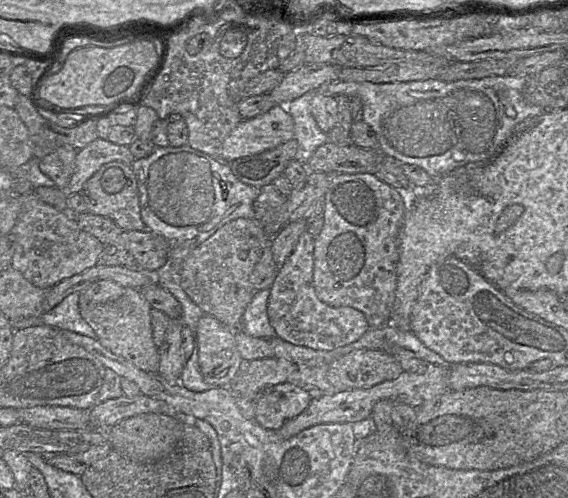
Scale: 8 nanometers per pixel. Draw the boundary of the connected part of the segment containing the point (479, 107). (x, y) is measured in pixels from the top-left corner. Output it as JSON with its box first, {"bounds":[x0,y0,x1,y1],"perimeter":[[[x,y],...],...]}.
{"bounds":[287,76,546,179],"perimeter":[[[489,76],[481,79],[466,79],[466,80],[458,80],[458,81],[444,81],[441,79],[428,79],[428,80],[417,80],[410,82],[391,82],[391,83],[372,83],[372,82],[345,82],[345,81],[332,81],[327,83],[317,90],[311,90],[303,94],[302,96],[294,99],[289,102],[287,106],[287,111],[293,118],[294,121],[294,138],[298,142],[298,159],[306,164],[307,159],[312,155],[312,153],[321,145],[329,142],[328,133],[322,131],[316,120],[314,119],[311,112],[311,100],[315,94],[321,93],[324,95],[346,95],[349,97],[358,96],[362,99],[363,102],[363,119],[366,124],[368,124],[376,134],[378,140],[378,150],[384,156],[390,156],[395,158],[401,163],[416,165],[422,169],[424,169],[430,176],[434,179],[442,177],[443,175],[450,173],[451,171],[464,166],[468,163],[480,162],[491,159],[494,157],[508,142],[511,136],[514,133],[515,127],[525,120],[528,117],[539,116],[543,114],[546,110],[538,105],[531,104],[527,102],[523,97],[523,89],[526,86],[528,78],[530,76]]]}

